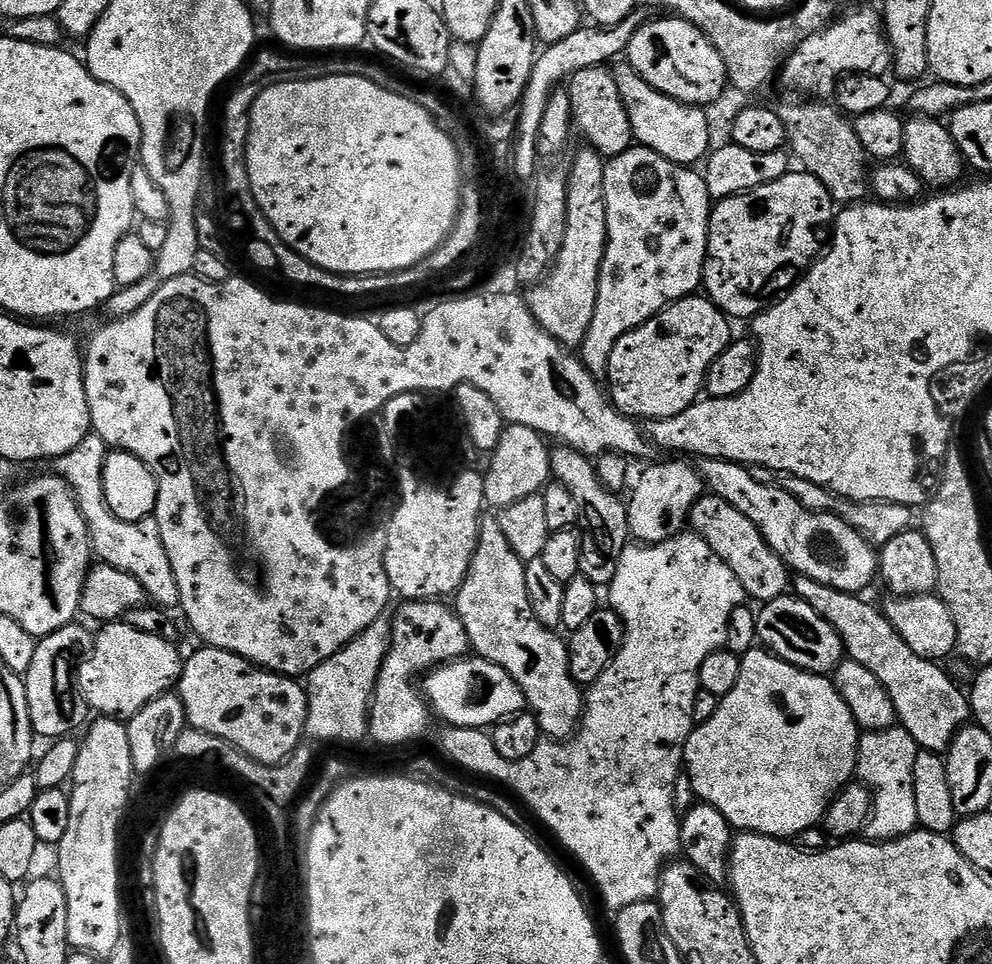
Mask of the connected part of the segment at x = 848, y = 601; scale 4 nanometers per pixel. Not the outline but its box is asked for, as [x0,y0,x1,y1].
[794,575,970,754]

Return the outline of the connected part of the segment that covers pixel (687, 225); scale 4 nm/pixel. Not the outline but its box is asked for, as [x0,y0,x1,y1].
[578,146,714,378]

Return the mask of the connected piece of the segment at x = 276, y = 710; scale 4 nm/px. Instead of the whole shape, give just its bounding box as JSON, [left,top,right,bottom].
[178,646,308,764]

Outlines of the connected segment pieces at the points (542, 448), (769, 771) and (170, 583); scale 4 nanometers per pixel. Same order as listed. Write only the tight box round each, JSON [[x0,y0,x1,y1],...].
[[483,424,553,510],[683,646,862,838],[52,432,180,609]]

